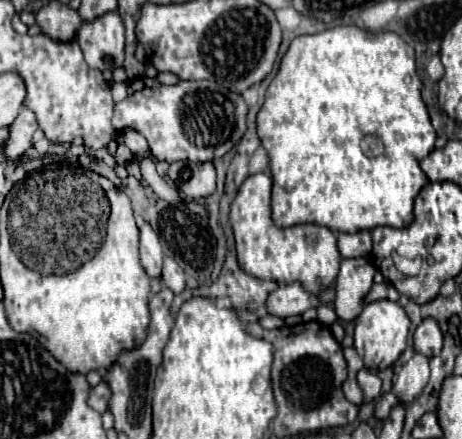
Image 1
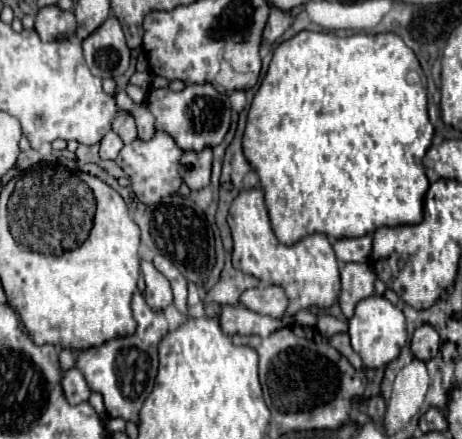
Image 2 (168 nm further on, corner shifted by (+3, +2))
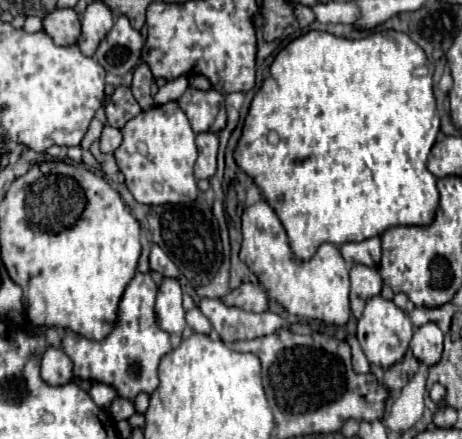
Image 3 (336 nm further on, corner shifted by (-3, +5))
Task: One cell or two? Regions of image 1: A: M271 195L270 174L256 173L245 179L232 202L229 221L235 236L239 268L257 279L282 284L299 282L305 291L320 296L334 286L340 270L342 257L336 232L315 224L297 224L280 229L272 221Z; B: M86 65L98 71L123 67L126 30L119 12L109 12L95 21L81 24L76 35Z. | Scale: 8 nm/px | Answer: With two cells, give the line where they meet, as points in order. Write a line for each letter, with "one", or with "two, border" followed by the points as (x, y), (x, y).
A: one
B: one

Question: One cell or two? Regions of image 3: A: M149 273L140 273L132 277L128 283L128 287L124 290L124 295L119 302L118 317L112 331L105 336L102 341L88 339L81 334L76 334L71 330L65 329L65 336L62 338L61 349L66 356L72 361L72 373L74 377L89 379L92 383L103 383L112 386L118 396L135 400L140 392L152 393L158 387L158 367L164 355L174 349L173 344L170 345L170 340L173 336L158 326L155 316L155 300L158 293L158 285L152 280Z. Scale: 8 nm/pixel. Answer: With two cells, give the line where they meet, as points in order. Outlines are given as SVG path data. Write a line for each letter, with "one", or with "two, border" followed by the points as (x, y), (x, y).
A: one

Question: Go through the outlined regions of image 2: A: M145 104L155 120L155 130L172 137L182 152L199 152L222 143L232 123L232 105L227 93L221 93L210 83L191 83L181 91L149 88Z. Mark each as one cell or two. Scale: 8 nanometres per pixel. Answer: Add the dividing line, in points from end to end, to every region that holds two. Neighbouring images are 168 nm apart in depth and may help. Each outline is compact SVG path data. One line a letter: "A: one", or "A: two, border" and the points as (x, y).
A: one

